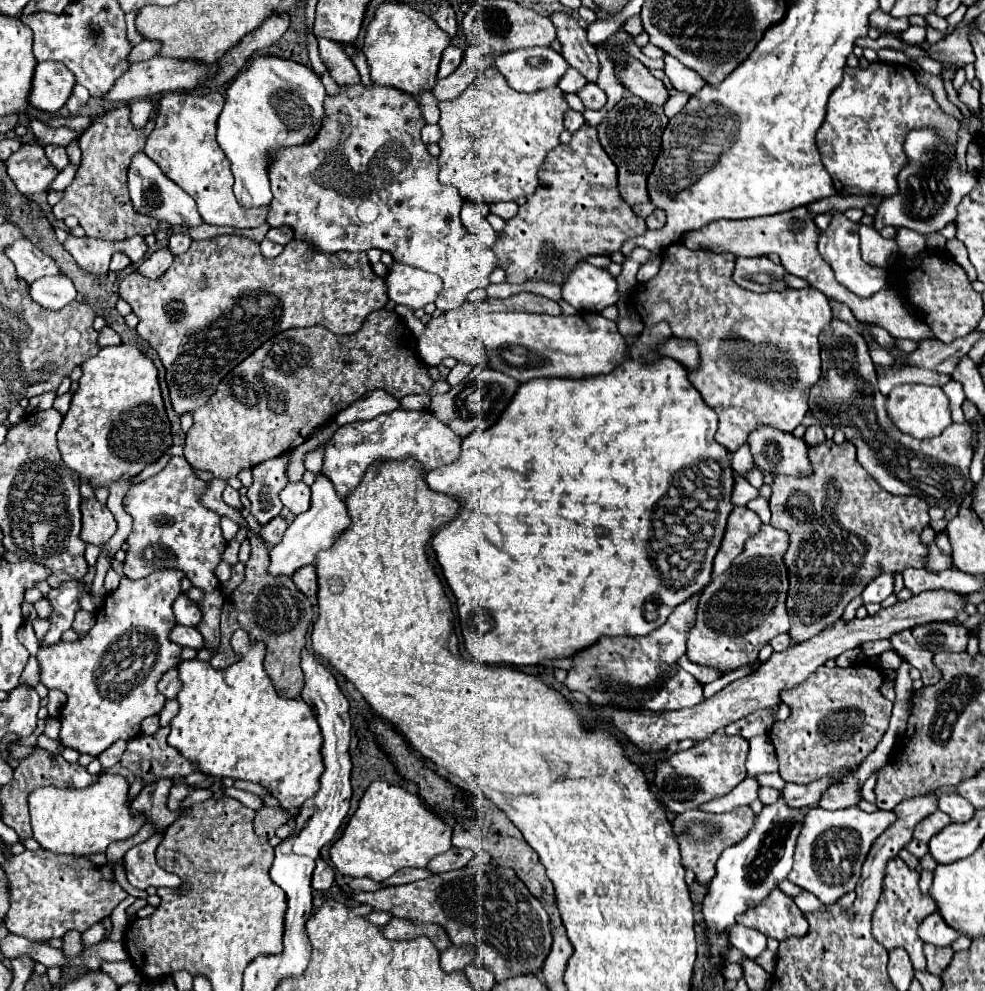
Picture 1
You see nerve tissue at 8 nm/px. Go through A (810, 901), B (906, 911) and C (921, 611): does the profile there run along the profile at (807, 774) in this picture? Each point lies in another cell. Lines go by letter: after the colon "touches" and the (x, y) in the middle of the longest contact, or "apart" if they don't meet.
A: apart
B: apart
C: touches (800, 682)

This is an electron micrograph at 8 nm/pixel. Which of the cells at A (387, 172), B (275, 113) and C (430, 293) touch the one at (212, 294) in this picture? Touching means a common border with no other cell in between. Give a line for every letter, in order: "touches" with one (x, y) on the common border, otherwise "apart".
A: touches (326, 252)
B: apart
C: touches (386, 288)

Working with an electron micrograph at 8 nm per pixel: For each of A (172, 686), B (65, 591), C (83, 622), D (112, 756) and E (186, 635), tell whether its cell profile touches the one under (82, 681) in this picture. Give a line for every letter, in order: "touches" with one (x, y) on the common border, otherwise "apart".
A: touches (160, 680)
B: touches (50, 644)
C: touches (93, 625)
D: touches (111, 744)
E: touches (174, 640)

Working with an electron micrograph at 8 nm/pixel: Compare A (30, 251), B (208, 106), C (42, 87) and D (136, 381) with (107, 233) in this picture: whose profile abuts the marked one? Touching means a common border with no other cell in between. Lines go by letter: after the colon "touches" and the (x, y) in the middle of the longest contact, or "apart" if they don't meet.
A: apart
B: touches (149, 135)
C: apart
D: apart

